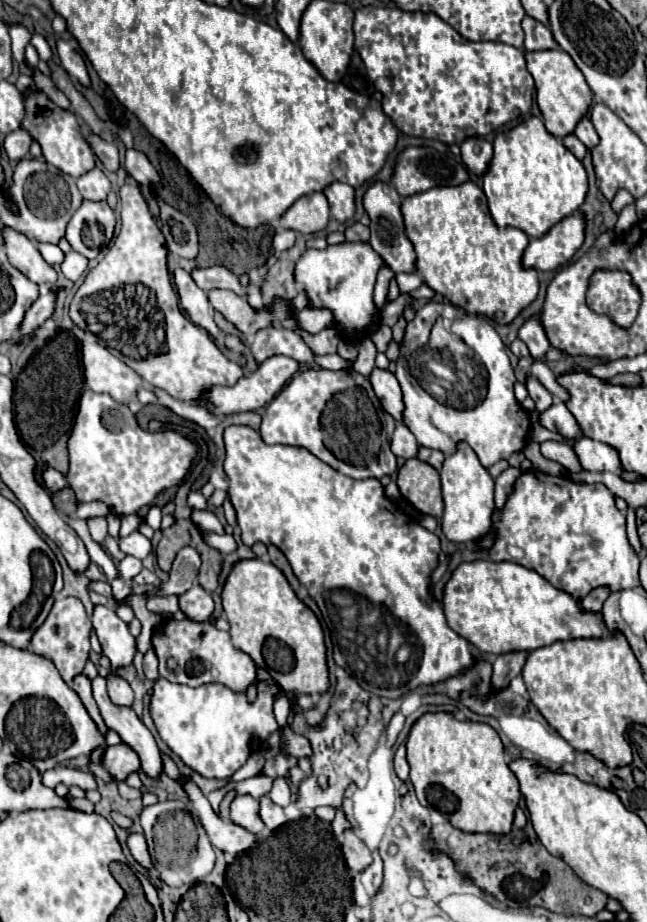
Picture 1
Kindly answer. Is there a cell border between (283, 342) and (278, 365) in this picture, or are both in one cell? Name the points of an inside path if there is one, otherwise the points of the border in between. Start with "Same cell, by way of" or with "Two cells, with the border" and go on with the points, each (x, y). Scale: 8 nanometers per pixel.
Two cells, with the border (259, 365), (266, 361), (266, 359), (269, 359), (271, 356), (274, 355), (285, 355), (286, 357), (296, 359), (296, 361), (299, 361), (300, 363)

